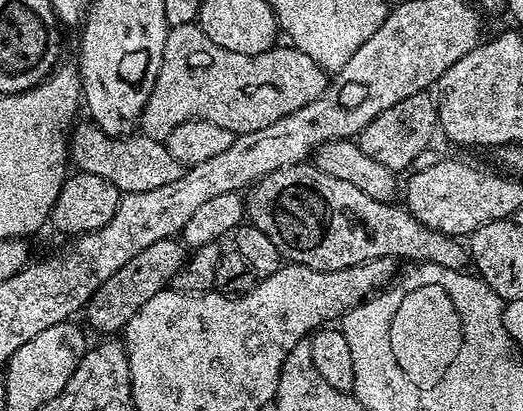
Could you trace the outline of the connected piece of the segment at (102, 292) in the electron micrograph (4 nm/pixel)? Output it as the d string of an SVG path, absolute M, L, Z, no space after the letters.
M175 237L156 241L149 245L149 249L141 249L141 253L133 257L133 261L125 261L125 265L121 265L121 269L117 269L117 273L113 273L109 281L95 290L85 308L86 326L91 326L95 331L122 332L133 313L137 313L137 309L141 309L145 301L150 301L152 297L157 297L157 293L172 286L174 278L183 270L188 259L188 248Z

